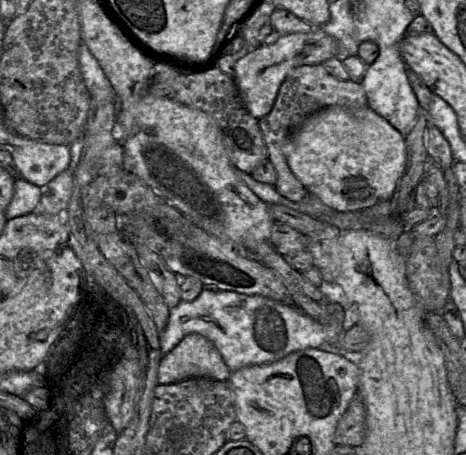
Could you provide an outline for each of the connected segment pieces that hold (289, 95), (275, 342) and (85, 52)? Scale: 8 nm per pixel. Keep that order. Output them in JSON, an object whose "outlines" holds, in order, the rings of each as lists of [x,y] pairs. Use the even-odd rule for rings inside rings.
{"outlines":[[[[322,64],[303,65],[293,68],[288,73],[279,88],[272,110],[259,120],[259,126],[268,150],[268,159],[273,164],[277,173],[277,182],[273,187],[280,195],[293,202],[308,201],[309,197],[312,195],[291,171],[283,152],[283,145],[291,133],[309,116],[328,106],[341,106],[351,109],[366,107],[368,106],[367,96],[362,85],[357,80],[339,80],[338,78],[332,76]]],[[[206,289],[202,291],[202,293],[193,301],[190,302],[184,302],[181,301],[177,306],[170,309],[169,311],[169,319],[168,324],[164,331],[159,336],[159,342],[160,342],[160,351],[162,352],[162,355],[170,352],[172,349],[174,349],[179,342],[188,334],[200,334],[210,340],[214,346],[217,348],[218,352],[222,356],[226,366],[229,368],[230,372],[239,370],[245,366],[249,365],[260,365],[260,364],[267,364],[272,363],[275,361],[278,361],[285,356],[289,355],[292,352],[305,350],[309,348],[321,348],[326,344],[333,344],[336,340],[336,338],[343,333],[345,330],[343,328],[343,322],[344,322],[344,310],[341,305],[338,303],[333,302],[331,299],[329,299],[330,302],[333,304],[333,314],[332,314],[332,320],[326,321],[325,323],[320,323],[310,316],[306,315],[302,311],[300,311],[297,307],[293,305],[285,305],[278,301],[272,300],[270,298],[266,298],[263,296],[249,296],[240,294],[233,291],[222,291],[218,289]]],[[[81,43],[78,61],[85,85],[94,101],[116,100],[113,87],[87,46]]]]}

